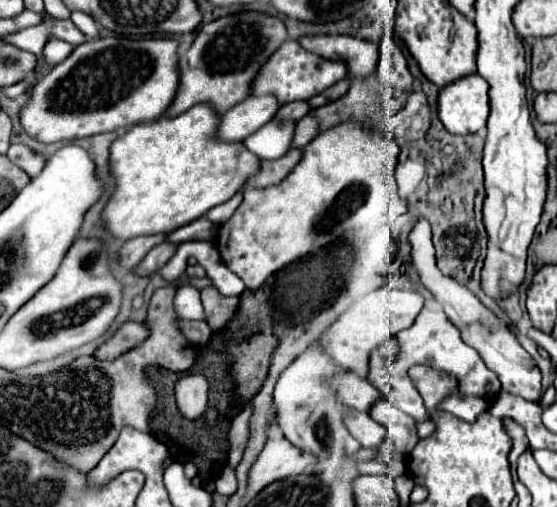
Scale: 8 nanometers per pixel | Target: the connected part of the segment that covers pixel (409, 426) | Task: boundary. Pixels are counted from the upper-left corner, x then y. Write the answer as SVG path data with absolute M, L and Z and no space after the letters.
M379 400L379 404L371 408L371 416L387 428L399 454L407 456L419 442L417 426L415 426L417 422L413 422L411 416L407 416L405 412L399 412L395 406L387 404L387 400Z

